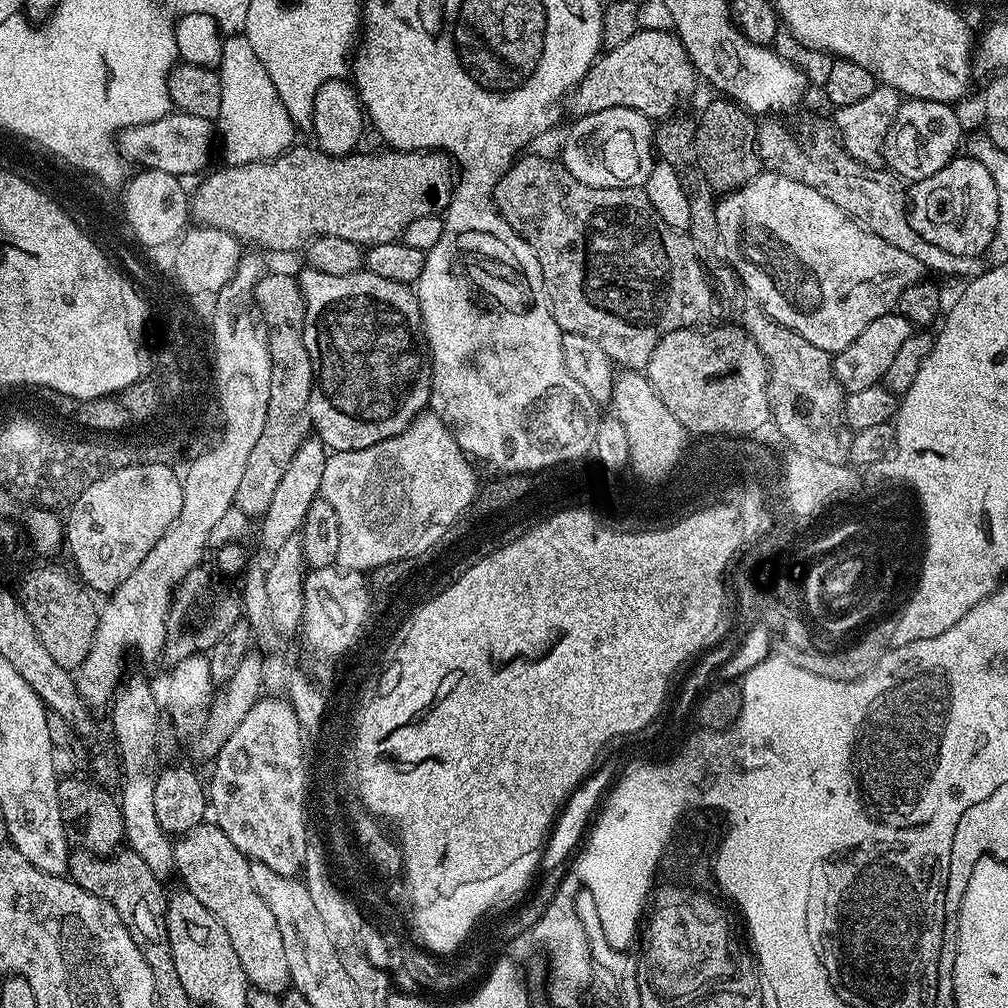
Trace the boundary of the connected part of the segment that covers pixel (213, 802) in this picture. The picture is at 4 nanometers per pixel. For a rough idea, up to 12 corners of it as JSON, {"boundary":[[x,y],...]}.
{"boundary":[[287,699],[250,706],[214,757],[214,823],[301,871],[310,818]]}

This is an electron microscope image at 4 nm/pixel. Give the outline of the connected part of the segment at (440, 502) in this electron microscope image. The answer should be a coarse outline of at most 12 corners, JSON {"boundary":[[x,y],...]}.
{"boundary":[[435,412],[332,452],[336,564],[377,570],[473,489]]}

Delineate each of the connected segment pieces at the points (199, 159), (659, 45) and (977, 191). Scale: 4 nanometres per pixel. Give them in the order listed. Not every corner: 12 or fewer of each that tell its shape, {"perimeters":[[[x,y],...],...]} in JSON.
{"perimeters":[[[171,111],[126,128],[133,165],[197,175],[209,167],[214,124]],[[675,31],[609,48],[567,97],[572,118],[633,108],[663,122],[696,92]],[[957,154],[911,185],[908,220],[941,250],[983,257],[1000,191]]]}

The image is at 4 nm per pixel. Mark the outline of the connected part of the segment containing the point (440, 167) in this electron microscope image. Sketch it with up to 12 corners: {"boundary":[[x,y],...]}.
{"boundary":[[439,150],[220,166],[197,225],[272,252],[390,244],[443,213]]}

